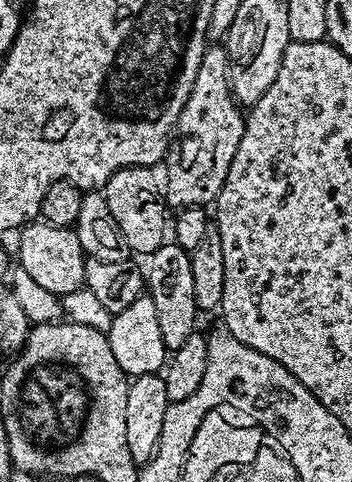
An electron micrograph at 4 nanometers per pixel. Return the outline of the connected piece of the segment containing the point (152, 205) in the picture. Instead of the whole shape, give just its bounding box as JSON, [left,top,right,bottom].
[102,167,166,257]

